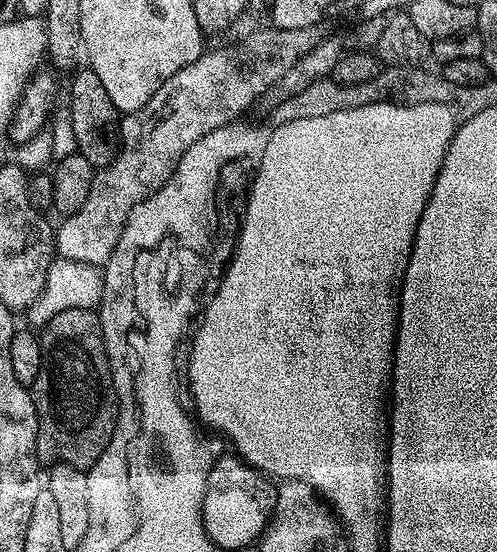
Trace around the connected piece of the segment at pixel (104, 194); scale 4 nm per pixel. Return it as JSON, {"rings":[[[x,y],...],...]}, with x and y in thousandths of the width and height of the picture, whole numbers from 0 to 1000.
{"rings":[[[638,45],[616,53],[515,56],[461,85],[412,91],[398,111],[374,118],[374,125],[358,125],[358,132],[350,132],[350,139],[342,139],[342,147],[334,147],[334,154],[326,154],[326,161],[318,161],[318,168],[310,168],[310,176],[302,176],[302,183],[294,183],[286,197],[256,203],[241,219],[231,288],[219,303],[203,303],[187,315],[181,350],[173,355],[165,379],[135,391],[123,402],[129,406],[111,413],[109,431],[119,467],[179,484],[201,484],[215,476],[237,433],[245,429],[247,409],[254,408],[262,382],[334,335],[340,321],[354,312],[360,283],[370,281],[374,270],[382,270],[382,263],[390,263],[390,255],[398,255],[414,241],[473,225],[481,217],[475,214],[513,179],[517,183],[529,176],[571,132],[581,130],[600,111],[608,111],[608,103],[656,71],[648,51],[650,47]]]}

